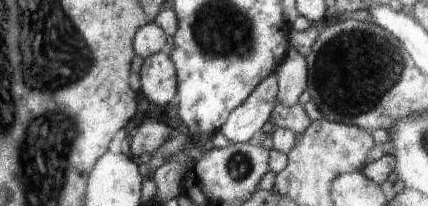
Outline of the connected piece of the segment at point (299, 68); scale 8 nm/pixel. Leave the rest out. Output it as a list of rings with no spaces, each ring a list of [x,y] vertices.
[[[288,48],[282,61],[274,72],[278,80],[277,102],[294,106],[308,85],[305,57],[294,48]]]

